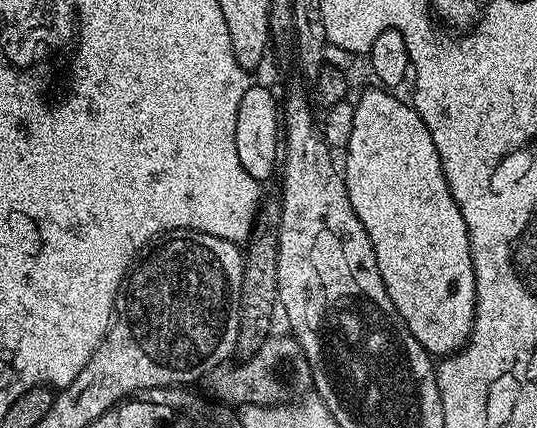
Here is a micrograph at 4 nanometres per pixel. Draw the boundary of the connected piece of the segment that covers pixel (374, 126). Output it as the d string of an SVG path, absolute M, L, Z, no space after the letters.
M373 85L363 93L354 103L354 116L352 117L352 137L344 149L346 155L346 167L344 163L344 178L346 181L346 192L352 201L352 209L356 217L364 225L368 237L372 241L372 249L376 253L376 265L380 269L380 277L388 289L388 297L392 297L392 305L396 305L396 313L408 325L412 337L420 341L420 345L431 357L449 357L456 354L466 346L470 334L474 328L474 314L476 313L476 273L472 265L472 253L470 252L470 238L468 229L464 225L462 210L456 205L452 193L448 189L448 181L442 172L440 165L440 153L436 153L436 145L432 145L432 133L428 133L428 125L414 110L409 102L397 99L397 94L383 89L381 86Z

